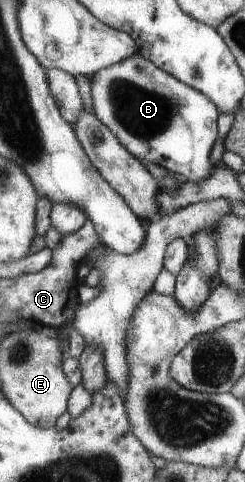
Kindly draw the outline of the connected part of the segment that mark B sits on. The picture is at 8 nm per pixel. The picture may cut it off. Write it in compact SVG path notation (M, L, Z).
M138 51L120 62L100 69L91 77L92 112L136 158L142 162L156 163L173 173L180 173L188 182L199 183L211 175L211 168L215 167L215 164L211 164L209 155L215 140L218 139L220 113L204 93L163 71L154 62L139 55Z

